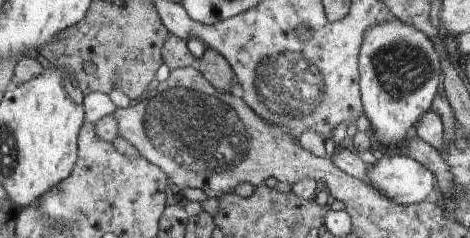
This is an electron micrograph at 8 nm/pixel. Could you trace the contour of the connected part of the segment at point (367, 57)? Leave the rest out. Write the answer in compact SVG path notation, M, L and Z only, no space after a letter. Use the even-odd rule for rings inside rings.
M394 16L368 25L361 34L357 56L359 97L363 113L369 120L369 133L388 148L398 148L404 142L408 128L430 108L438 88L438 52L434 52L430 38L416 27Z

